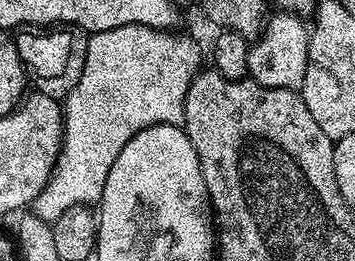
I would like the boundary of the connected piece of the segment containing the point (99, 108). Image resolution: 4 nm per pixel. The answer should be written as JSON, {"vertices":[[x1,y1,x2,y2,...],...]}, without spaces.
{"vertices":[[128,25,90,36,83,75,63,99,61,149,49,181,31,204,33,215,52,223,69,208,96,206,119,151,136,133,152,125,184,122,187,87,203,62,200,47,191,38,175,34,146,25]]}

